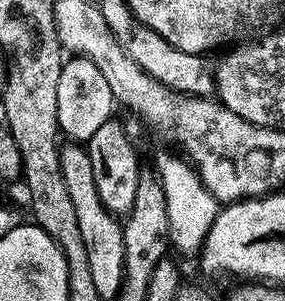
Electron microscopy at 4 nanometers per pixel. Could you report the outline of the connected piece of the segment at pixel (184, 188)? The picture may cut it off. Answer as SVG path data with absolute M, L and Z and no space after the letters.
M173 154L159 156L157 167L155 166L155 174L160 180L163 197L167 203L169 241L183 254L196 256L205 246L205 238L215 221L219 204L217 198L203 185L192 163L180 154Z

